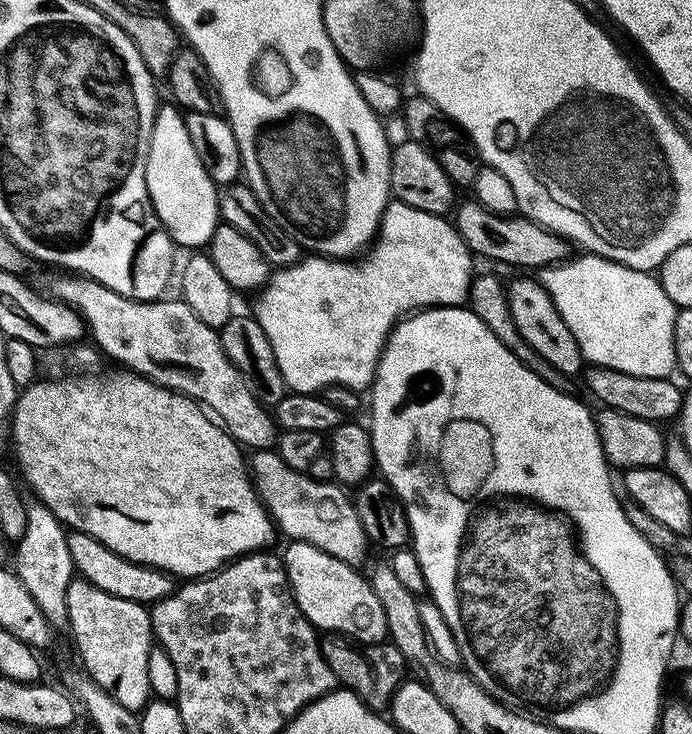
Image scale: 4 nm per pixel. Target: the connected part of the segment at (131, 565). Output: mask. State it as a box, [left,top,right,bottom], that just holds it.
[68,531,177,606]

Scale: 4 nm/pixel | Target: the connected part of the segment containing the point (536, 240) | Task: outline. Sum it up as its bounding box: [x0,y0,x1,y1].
[454,202,570,268]

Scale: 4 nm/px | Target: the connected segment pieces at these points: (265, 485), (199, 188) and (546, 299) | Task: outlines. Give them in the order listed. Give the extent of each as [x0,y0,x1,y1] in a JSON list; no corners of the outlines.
[[250,450,372,569],[148,107,222,250],[507,279,586,378]]

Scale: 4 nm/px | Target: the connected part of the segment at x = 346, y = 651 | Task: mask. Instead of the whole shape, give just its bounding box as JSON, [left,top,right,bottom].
[320,634,410,710]

